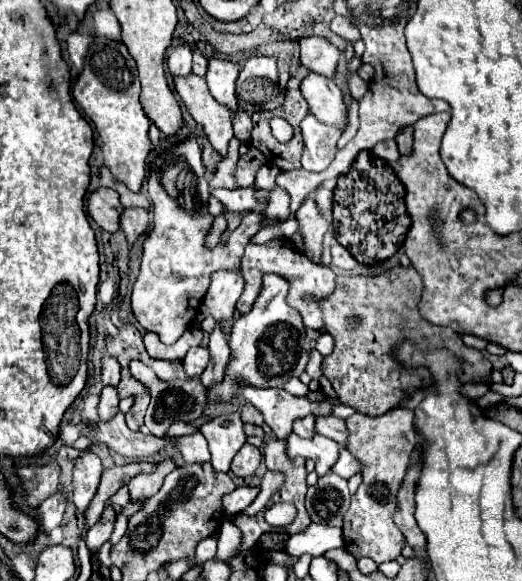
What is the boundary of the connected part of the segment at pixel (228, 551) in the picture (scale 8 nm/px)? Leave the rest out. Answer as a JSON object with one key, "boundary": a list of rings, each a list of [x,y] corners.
{"boundary":[[[225,520],[220,526],[217,553],[219,561],[226,563],[230,557],[236,554],[242,541],[240,529],[230,520]]]}

